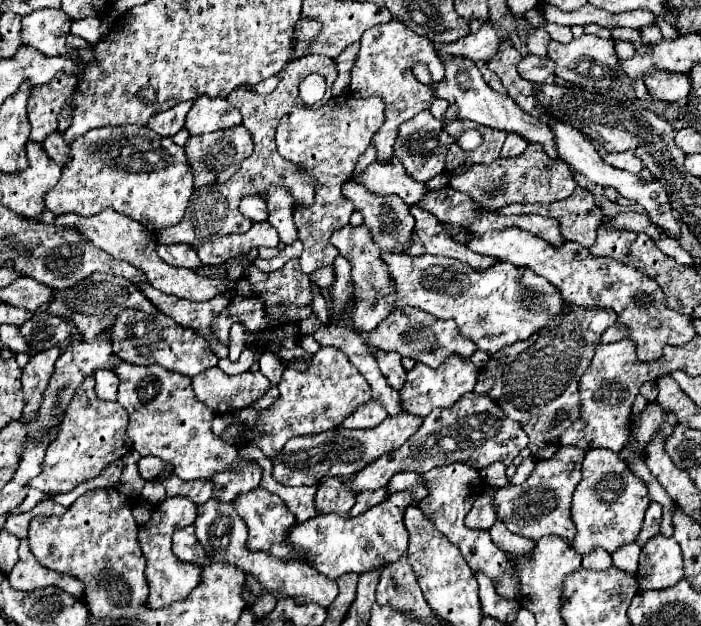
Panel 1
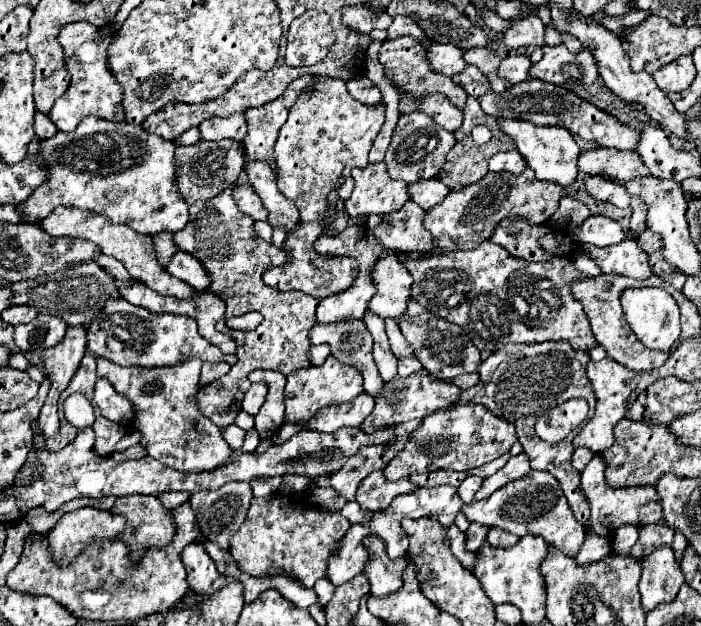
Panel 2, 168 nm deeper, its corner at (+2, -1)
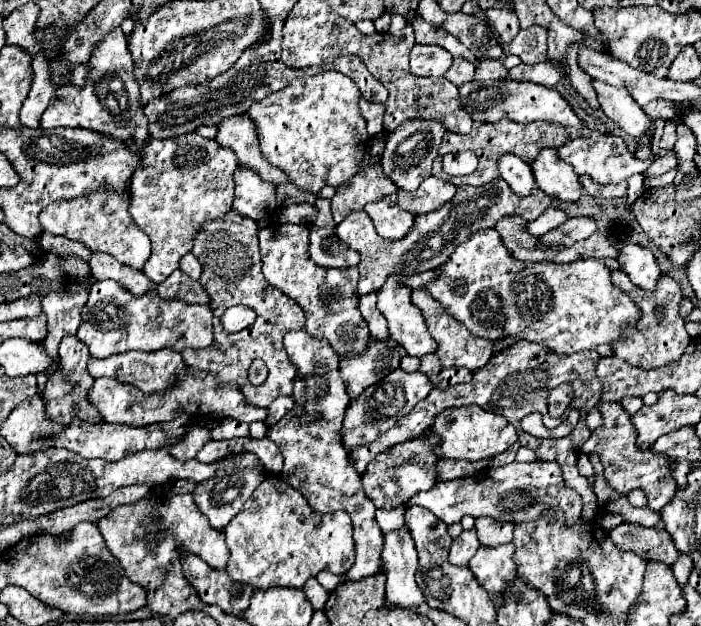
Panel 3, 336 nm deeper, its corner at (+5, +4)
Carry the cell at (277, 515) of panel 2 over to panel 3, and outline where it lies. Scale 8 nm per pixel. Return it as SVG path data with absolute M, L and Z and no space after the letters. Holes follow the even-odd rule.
M268 474L266 480L256 488L256 492L248 498L248 504L234 516L234 520L224 528L226 544L230 550L230 560L226 572L236 582L252 584L254 588L272 588L272 586L288 586L302 588L304 582L316 576L322 570L344 576L354 566L354 540L352 540L352 522L346 512L334 514L318 514L312 512L308 502L300 492L296 492L282 474Z

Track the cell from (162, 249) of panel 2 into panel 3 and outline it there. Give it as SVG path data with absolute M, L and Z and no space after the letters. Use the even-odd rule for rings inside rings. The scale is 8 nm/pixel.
M196 132L168 140L152 138L144 146L140 166L132 176L130 214L152 242L152 254L142 268L152 282L160 284L178 270L180 258L192 250L194 236L204 222L216 220L232 208L232 174L238 166L240 162L230 148L222 148L216 140L200 138Z

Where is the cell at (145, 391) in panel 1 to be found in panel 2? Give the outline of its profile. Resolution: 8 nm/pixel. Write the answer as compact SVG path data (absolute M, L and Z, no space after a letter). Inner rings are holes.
M101 357L97 359L97 377L109 379L113 387L131 401L135 409L131 425L135 431L141 433L141 445L145 447L147 455L161 461L169 469L181 473L209 473L221 469L231 461L233 455L233 449L221 437L219 427L199 411L199 403L197 403L199 375L201 375L201 361L183 361L183 365L163 367L163 369L143 369L143 367L121 367Z

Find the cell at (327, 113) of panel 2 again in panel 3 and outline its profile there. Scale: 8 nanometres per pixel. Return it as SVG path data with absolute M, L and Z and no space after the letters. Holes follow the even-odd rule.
M322 72L316 76L306 76L304 80L292 80L286 88L274 92L262 102L252 104L244 116L248 116L256 124L260 150L272 166L282 168L288 178L300 188L308 192L320 192L324 186L340 186L344 180L352 178L358 172L358 164L368 148L366 122L358 110L360 90L352 80L340 72Z

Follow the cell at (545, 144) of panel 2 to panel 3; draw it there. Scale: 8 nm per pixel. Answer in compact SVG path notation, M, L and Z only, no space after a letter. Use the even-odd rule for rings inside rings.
M546 148L540 152L538 160L532 162L536 186L544 190L548 196L558 198L562 202L578 202L582 196L582 186L578 176L572 172L570 164L558 160L554 148Z

